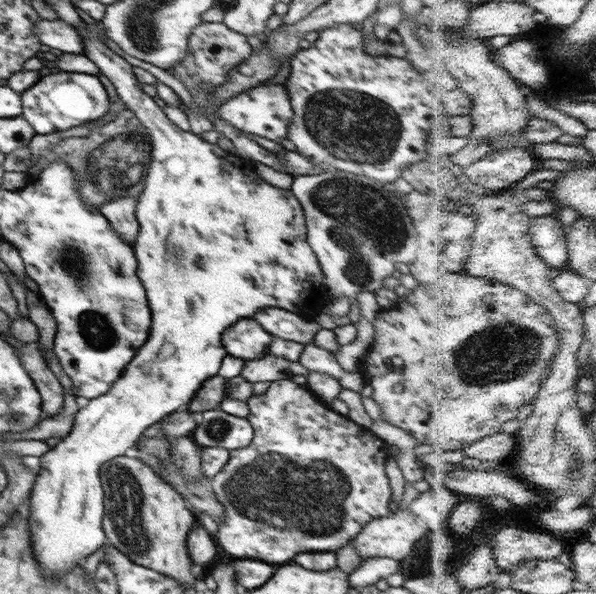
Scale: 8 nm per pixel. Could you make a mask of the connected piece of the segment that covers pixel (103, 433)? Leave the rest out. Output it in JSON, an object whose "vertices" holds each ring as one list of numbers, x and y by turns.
{"vertices":[[86,35,84,39,88,39,84,43,86,44,84,55,96,64,96,67,102,71,102,74,108,77,116,88,120,99,124,102,125,109,134,112,139,119,139,123,149,132,151,161,144,179,144,188,141,189,141,193,139,194,137,211,135,212,139,221,139,232,133,248,137,259,137,277,145,287,148,305,150,306,151,332,144,345,132,358,132,361,126,365,122,375,110,387,110,391,107,391,104,395,100,395,100,397,90,399,84,409,79,409,74,418,74,425,68,432,68,435,61,438,48,453,44,453,41,457,41,468,37,474,36,481,34,481,34,487,30,491,30,497,26,501,25,509,27,510,28,526,30,526,30,538,33,539,32,550,34,550,34,558,38,557,36,560,40,564,40,572,48,575,48,578,60,578,60,574,70,572,74,566,83,564,88,555,94,553,94,551,109,541,109,537,106,537,104,528,102,527,102,519,106,519,107,508,106,497,104,497,104,490,99,476,101,465,104,465,104,462,115,457,124,456,127,450,134,447,135,443,138,443,140,437,153,431,154,425,189,404,195,393,202,387,202,383,208,377,214,377,218,373,220,363,226,357,226,349,222,347,222,333,224,333,224,329,228,329,238,319,242,319,240,315,254,315,254,313,263,310,264,307,292,311,292,313,298,314,300,317,306,319,306,321,314,322,316,317,324,311,329,299,325,284,323,283,324,277,318,264,318,259,307,242,307,227,301,204,296,200,291,191,275,187,262,180,254,171,254,163,251,161,247,162,238,155,223,151,217,144,212,145,212,143,204,141,204,139,201,139,194,133,179,129,178,126,168,119,162,108,154,102,152,96,149,96,142,90,141,84,136,79,132,71,133,66,130,63,126,62,124,58,120,57,112,49,108,49,100,39,94,39,94,35,92,37]]}

